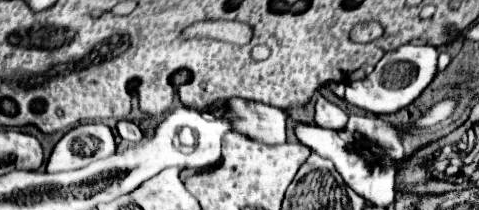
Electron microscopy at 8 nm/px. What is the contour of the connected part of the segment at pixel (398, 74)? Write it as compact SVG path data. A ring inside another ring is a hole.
M403 45L391 53L385 53L371 75L367 75L363 81L346 84L344 99L349 105L355 105L375 115L397 113L409 107L431 85L439 71L437 57L439 51L435 47L415 47L415 45Z

